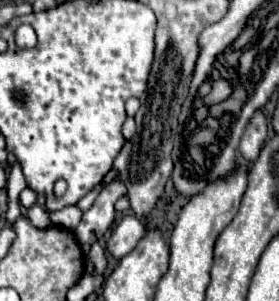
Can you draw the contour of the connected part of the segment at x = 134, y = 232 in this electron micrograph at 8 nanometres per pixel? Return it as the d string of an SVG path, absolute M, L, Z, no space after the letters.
M124 216L110 234L106 248L114 258L122 258L134 250L138 240L146 234L146 226L136 216Z

